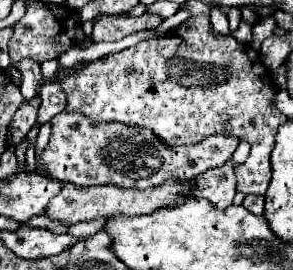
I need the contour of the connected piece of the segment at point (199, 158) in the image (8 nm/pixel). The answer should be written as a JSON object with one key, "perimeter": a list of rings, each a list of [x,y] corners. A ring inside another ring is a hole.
{"perimeter":[[[61,111],[51,119],[51,139],[43,151],[43,161],[57,181],[69,181],[83,187],[115,185],[123,189],[147,189],[173,179],[187,181],[211,167],[219,167],[231,159],[237,145],[239,141],[233,141],[231,137],[213,135],[197,145],[165,147],[165,143],[149,131],[119,123],[93,127],[83,115]]]}

